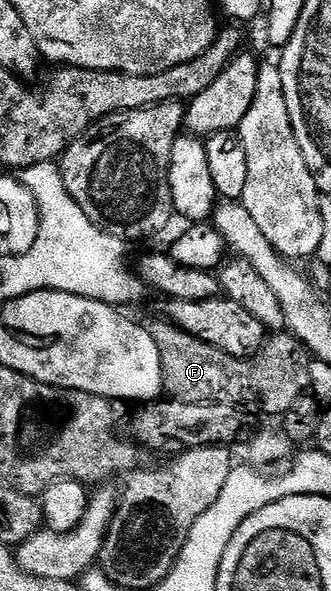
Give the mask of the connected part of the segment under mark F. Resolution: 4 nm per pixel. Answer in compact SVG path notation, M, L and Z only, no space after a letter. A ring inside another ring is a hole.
M164 318L150 323L148 330L159 348L164 395L181 403L229 404L241 410L250 408L253 412L280 417L295 403L295 398L310 391L311 353L292 334L270 335L254 356L244 360L215 350L215 346L187 334Z

